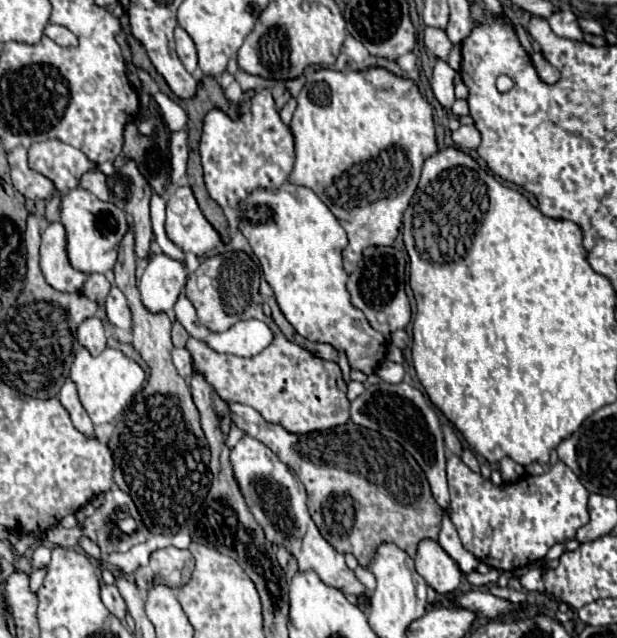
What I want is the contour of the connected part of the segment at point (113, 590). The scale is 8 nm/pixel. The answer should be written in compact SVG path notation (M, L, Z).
M103 583L103 585L101 585L101 599L103 599L105 607L123 621L123 617L125 617L125 613L127 613L127 607L125 607L125 601L123 601L123 597L119 595L117 587Z

